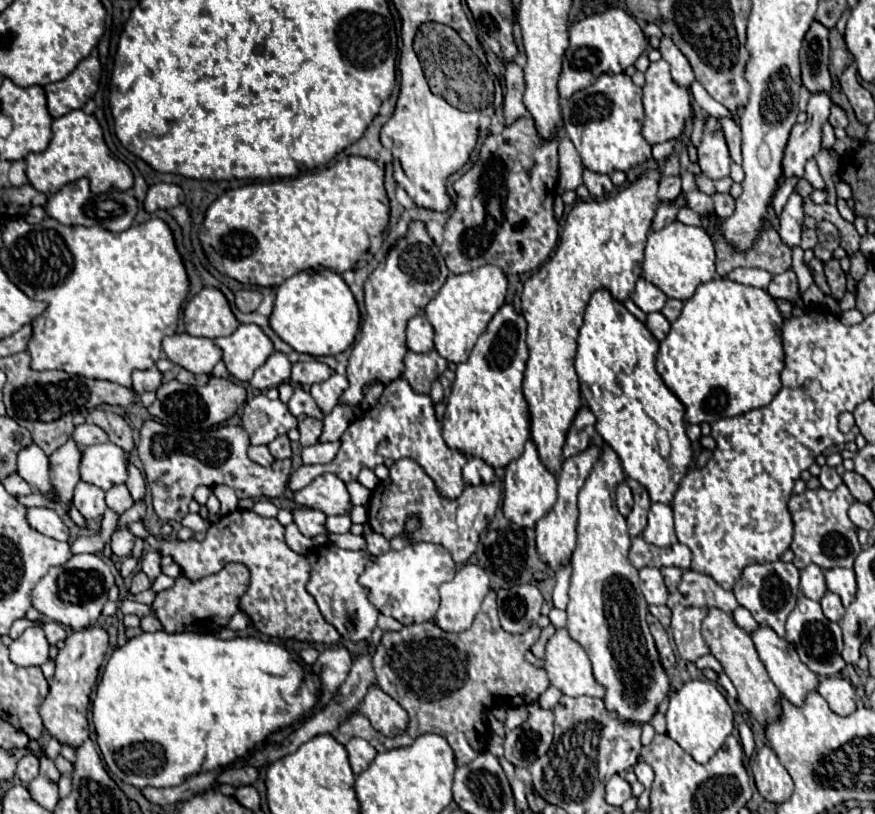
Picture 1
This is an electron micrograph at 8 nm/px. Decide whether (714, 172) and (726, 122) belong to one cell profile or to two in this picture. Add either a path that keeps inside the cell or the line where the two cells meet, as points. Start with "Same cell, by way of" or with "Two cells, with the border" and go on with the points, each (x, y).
Two cells, with the border (717, 118), (717, 120), (720, 122), (720, 125), (722, 126), (722, 131), (731, 155), (732, 162)

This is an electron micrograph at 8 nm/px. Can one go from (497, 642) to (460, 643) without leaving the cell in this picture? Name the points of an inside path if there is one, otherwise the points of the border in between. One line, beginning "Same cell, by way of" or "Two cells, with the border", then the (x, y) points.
Same cell, by way of (478, 651)

